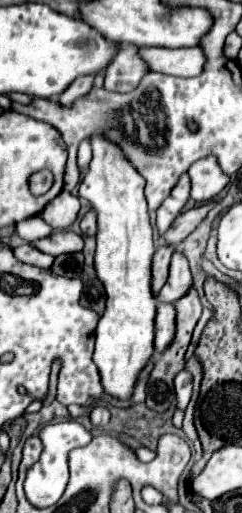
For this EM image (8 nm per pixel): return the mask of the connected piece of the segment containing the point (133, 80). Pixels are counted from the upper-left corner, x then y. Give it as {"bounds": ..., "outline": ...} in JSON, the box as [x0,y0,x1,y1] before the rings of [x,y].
{"bounds":[105,44,151,92],"outline":[[[123,44],[119,54],[113,58],[113,64],[105,74],[105,88],[115,92],[131,92],[139,86],[141,78],[151,72],[149,64],[139,56],[139,46]]]}

